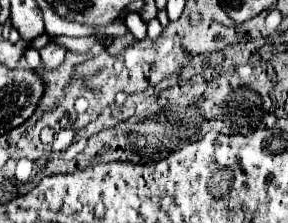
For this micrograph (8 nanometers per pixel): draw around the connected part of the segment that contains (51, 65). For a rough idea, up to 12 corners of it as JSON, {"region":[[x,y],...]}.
{"region":[[48,43],[40,49],[44,69],[56,69],[66,47]]}

